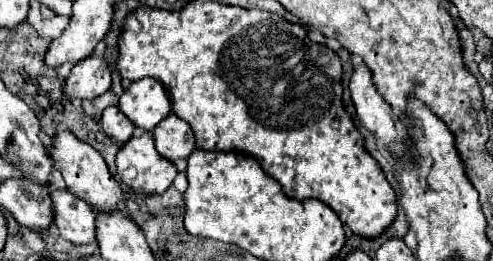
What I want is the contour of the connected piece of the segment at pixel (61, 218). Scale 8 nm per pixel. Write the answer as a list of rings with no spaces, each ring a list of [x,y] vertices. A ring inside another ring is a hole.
[[[66,189],[50,191],[50,199],[54,205],[54,225],[58,227],[60,237],[74,245],[96,241],[94,211],[86,201],[74,197]]]

